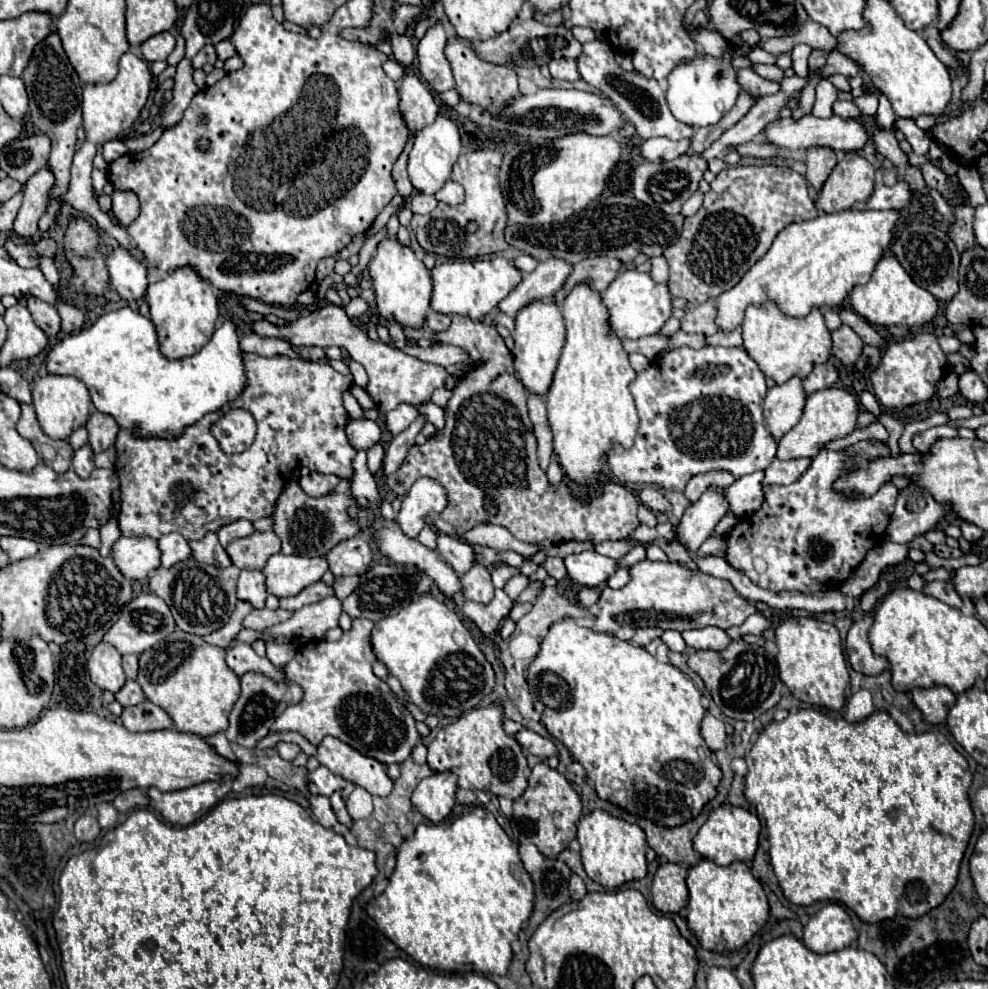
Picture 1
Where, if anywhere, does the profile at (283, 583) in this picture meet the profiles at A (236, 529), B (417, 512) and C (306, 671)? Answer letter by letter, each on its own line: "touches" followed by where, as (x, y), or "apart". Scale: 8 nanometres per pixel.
A: apart
B: apart
C: apart

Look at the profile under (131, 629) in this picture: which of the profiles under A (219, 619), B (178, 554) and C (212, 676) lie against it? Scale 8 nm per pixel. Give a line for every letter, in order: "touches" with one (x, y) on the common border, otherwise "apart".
A: touches (167, 605)
B: apart
C: touches (158, 642)

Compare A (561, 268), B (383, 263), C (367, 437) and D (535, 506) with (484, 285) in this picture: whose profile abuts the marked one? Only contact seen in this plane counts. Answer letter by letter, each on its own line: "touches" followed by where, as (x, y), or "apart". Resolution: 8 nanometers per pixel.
A: touches (509, 293)
B: touches (432, 289)
C: apart
D: touches (467, 316)

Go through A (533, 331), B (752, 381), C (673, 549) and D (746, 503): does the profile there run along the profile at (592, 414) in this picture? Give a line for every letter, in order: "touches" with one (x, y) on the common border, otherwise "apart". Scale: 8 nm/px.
A: touches (561, 349)
B: touches (637, 427)
C: apart
D: apart

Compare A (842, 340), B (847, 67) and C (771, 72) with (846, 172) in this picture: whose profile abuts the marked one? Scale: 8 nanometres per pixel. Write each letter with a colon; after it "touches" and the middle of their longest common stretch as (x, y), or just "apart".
A: apart
B: apart
C: apart

